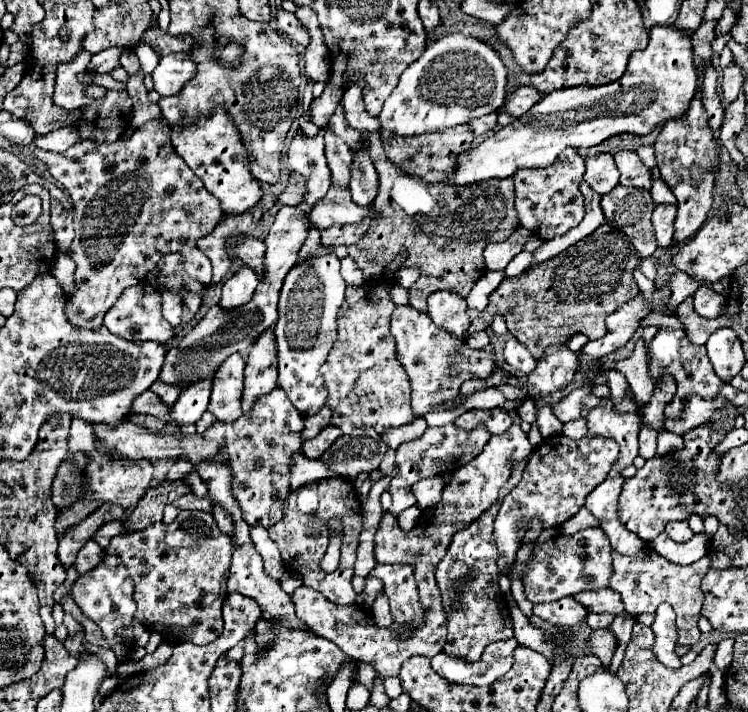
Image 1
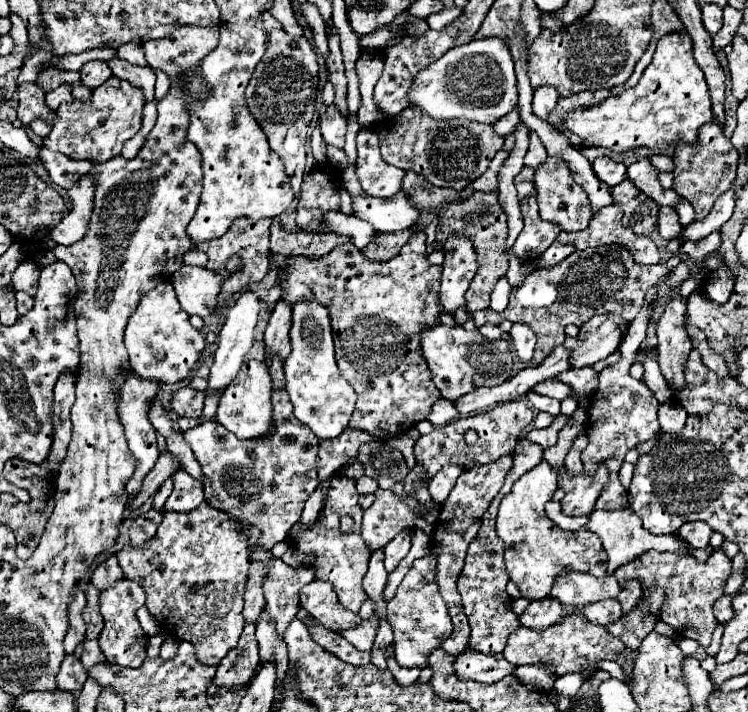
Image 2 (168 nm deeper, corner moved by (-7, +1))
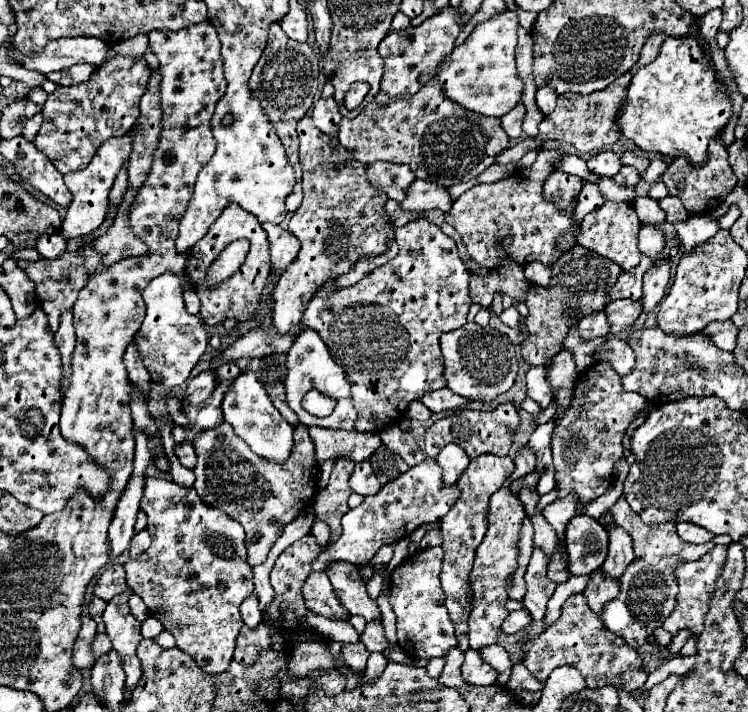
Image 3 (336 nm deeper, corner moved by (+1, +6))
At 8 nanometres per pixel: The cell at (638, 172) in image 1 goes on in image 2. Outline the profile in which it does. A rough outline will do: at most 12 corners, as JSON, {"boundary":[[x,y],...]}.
{"boundary":[[648,158],[628,166],[628,180],[660,206],[674,206],[678,194],[664,190]]}

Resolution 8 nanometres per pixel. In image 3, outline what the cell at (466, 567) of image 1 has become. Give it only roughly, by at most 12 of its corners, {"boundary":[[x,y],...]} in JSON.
{"boundary":[[502,487],[470,573],[470,647],[508,617],[524,505]]}

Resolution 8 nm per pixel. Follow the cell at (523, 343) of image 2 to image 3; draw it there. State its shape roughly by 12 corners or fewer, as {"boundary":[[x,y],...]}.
{"boundary":[[514,305],[504,309],[502,323],[514,329],[520,327],[520,313]]}

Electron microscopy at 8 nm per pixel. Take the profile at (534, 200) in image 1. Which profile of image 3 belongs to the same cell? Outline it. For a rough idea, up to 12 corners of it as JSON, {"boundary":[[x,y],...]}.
{"boundary":[[554,173],[546,185],[546,199],[566,209],[578,199],[582,179]]}

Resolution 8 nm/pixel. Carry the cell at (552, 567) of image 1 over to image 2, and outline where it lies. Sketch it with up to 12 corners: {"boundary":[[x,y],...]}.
{"boundary":[[542,460],[504,496],[496,534],[510,580],[528,600],[568,570],[608,574],[594,532],[560,530]]}

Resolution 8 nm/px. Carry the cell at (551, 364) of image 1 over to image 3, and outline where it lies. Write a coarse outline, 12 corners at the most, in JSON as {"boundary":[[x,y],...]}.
{"boundary":[[642,299],[606,305],[612,331],[622,333],[638,321]]}

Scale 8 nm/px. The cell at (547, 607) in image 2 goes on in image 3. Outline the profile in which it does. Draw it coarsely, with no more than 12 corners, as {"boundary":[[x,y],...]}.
{"boundary":[[524,607],[502,623],[504,635],[522,631],[532,619]]}

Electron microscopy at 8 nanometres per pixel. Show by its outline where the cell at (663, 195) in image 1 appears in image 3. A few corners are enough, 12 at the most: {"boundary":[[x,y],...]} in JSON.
{"boundary":[[690,215],[676,225],[684,251],[714,237],[720,225],[712,215]]}

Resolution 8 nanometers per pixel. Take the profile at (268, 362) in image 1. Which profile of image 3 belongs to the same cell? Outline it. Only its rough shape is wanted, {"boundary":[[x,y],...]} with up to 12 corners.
{"boundary":[[298,121],[302,247],[274,289],[300,323],[328,279],[386,253],[388,195],[336,137]]}

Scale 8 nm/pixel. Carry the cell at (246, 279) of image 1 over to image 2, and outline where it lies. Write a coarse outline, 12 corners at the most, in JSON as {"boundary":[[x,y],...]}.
{"boundary":[[242,290],[228,308],[204,398],[236,378],[254,342],[260,298]]}

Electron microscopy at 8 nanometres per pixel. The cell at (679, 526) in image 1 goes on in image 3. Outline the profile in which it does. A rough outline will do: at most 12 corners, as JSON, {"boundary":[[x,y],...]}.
{"boundary":[[678,523],[678,535],[688,543],[706,543],[714,533],[690,523]]}

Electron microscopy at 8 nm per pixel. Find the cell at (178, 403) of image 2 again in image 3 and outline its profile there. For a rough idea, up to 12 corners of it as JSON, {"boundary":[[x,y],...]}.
{"boundary":[[202,371],[190,379],[186,401],[206,401],[218,385],[216,371]]}

